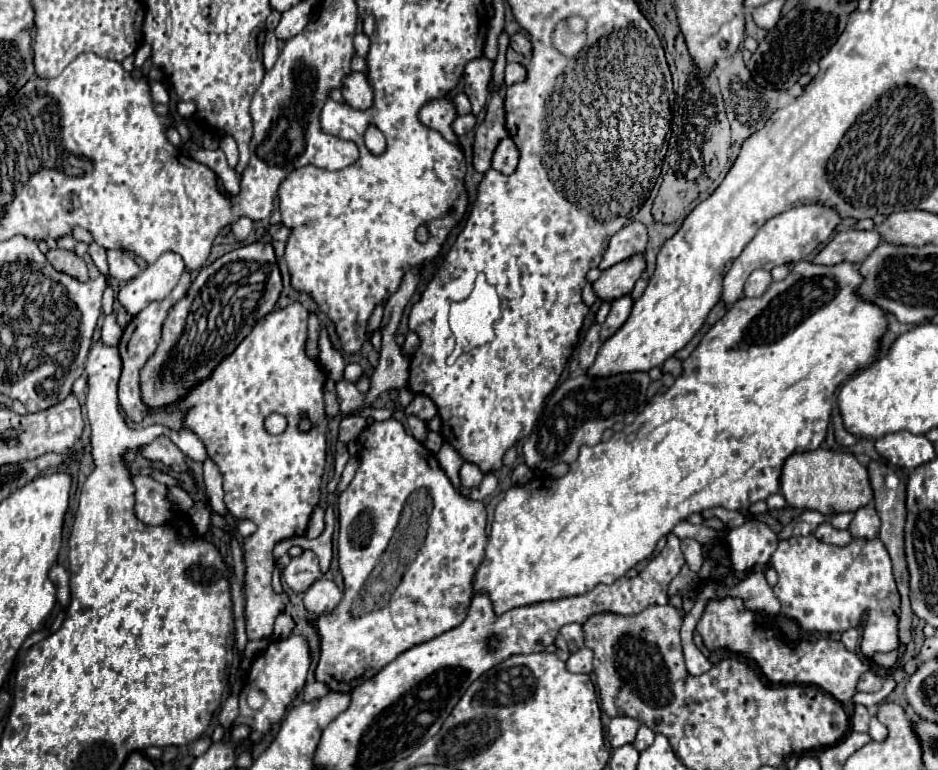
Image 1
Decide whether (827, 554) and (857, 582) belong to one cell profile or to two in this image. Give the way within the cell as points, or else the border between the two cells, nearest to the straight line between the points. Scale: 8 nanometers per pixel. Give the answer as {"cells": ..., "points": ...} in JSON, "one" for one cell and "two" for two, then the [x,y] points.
{"cells":"one","points":[[836,588]]}

